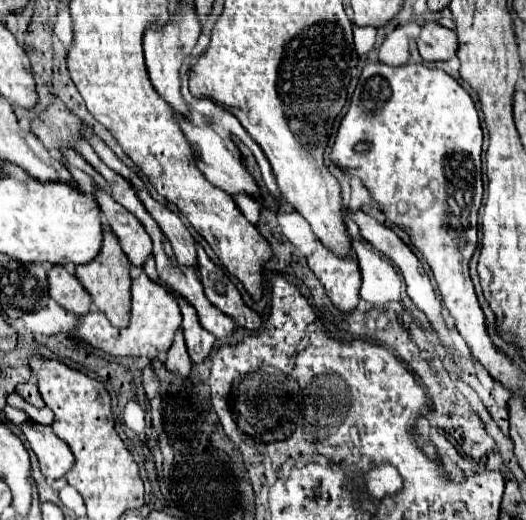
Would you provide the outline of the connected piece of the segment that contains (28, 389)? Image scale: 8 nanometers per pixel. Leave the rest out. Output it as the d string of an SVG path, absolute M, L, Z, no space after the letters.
M34 381L24 383L24 385L18 385L18 387L16 387L16 393L22 395L22 397L24 397L28 403L32 403L34 407L42 407L42 405L44 405L44 401L42 401L42 397L40 397L38 387L36 387Z

